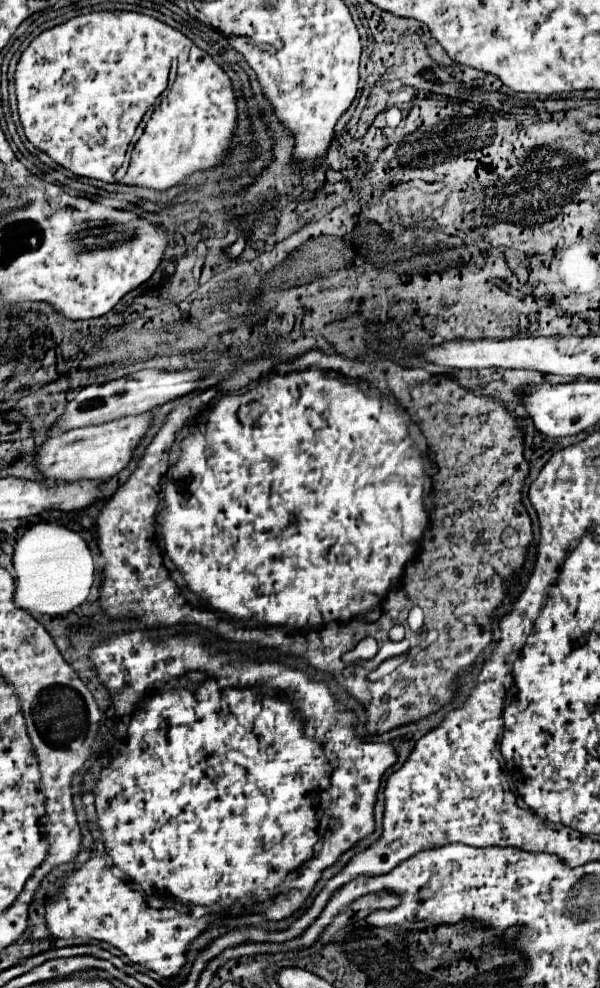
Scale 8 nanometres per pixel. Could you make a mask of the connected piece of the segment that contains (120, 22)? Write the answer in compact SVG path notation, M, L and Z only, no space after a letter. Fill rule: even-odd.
M89 12L38 34L20 56L14 72L14 82L18 114L26 138L38 150L46 152L56 164L84 178L94 178L110 184L144 186L156 192L166 192L174 186L180 186L194 172L218 166L230 152L232 140L236 136L238 104L228 74L212 60L206 50L198 48L188 36L152 16L138 12ZM172 60L178 60L174 90L170 90L162 98L160 106L154 108L152 120L148 120L142 136L132 150L132 180L116 180L114 172L124 164L124 156L132 142L136 126L140 124L148 108L154 106L160 94L168 88L168 72Z

